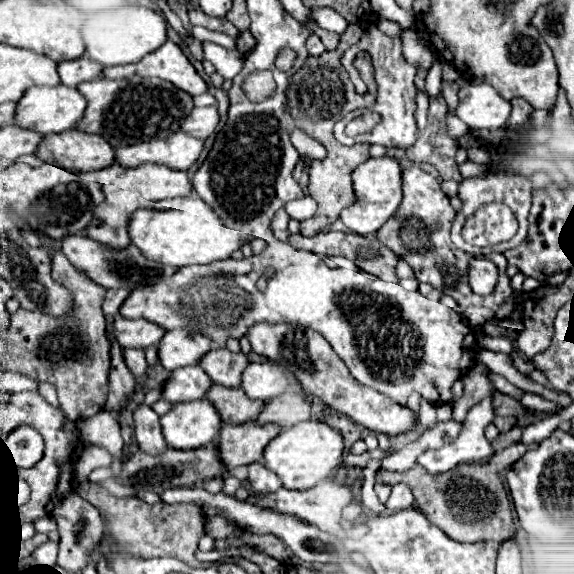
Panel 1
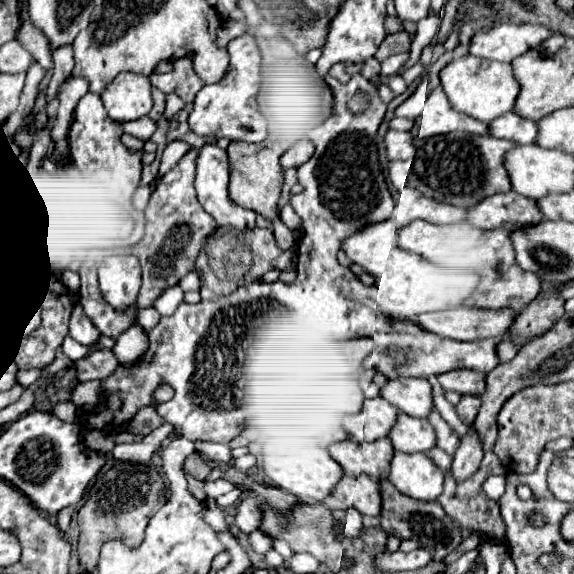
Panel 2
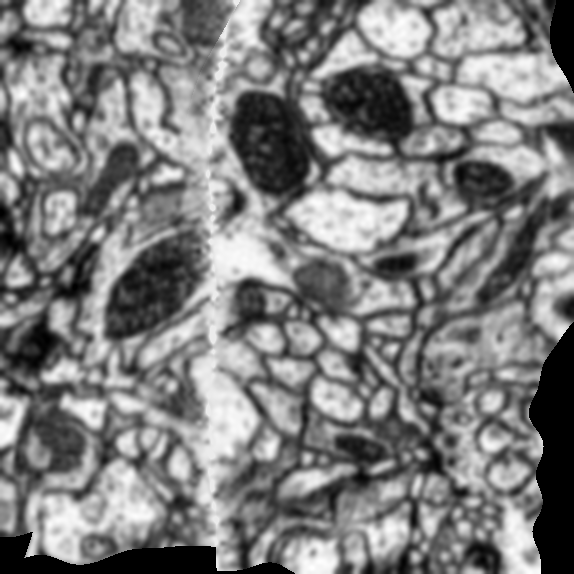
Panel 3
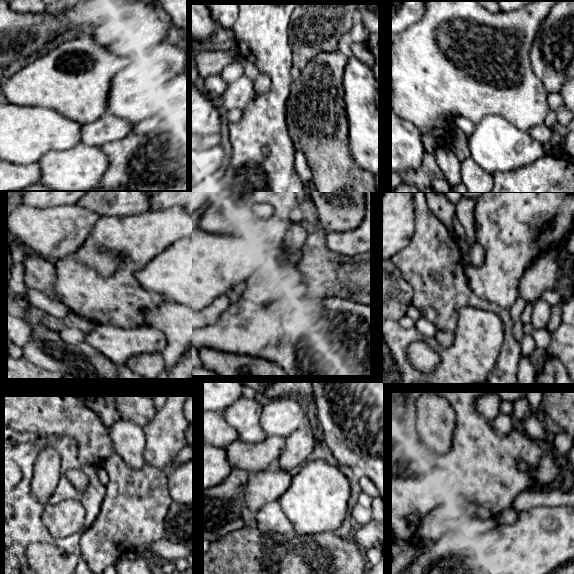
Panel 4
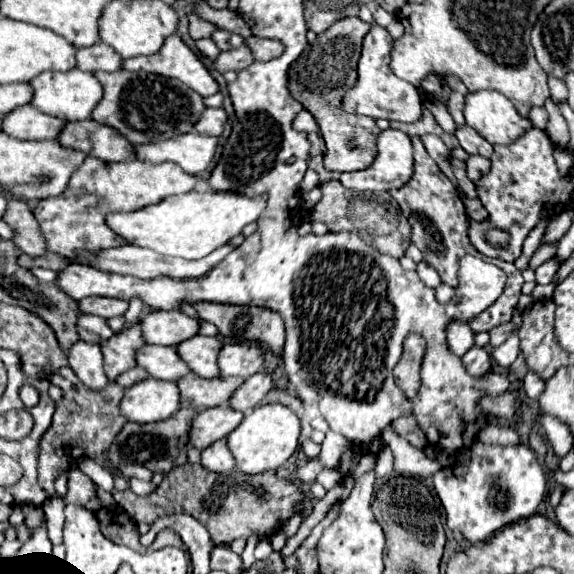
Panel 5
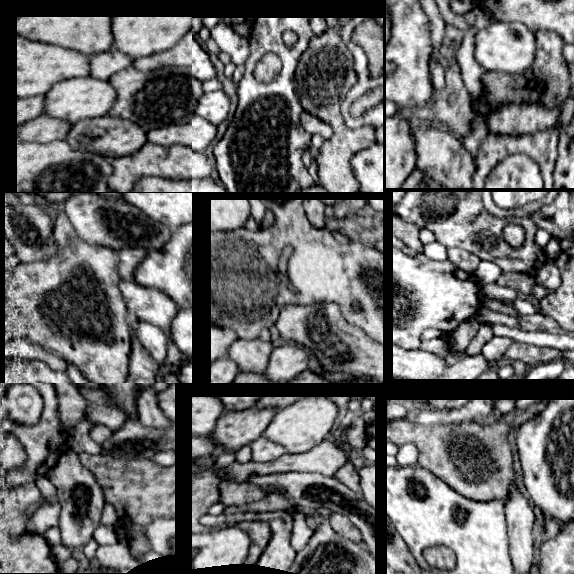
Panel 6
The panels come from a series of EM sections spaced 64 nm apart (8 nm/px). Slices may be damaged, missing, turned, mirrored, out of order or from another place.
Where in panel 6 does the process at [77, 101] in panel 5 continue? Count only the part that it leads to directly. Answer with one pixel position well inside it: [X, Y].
[76, 99]

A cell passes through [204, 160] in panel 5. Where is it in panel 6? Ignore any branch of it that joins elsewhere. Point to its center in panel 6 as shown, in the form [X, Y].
[193, 136]

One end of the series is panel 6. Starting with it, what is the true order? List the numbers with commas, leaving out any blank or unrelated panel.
6, 1, 3, 2, 5, 4

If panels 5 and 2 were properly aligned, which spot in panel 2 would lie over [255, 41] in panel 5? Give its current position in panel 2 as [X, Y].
[366, 60]

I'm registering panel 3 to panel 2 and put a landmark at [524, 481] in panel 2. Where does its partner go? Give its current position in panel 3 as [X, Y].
[446, 406]

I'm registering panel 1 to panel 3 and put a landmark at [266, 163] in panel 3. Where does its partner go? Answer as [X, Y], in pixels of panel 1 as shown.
[254, 180]

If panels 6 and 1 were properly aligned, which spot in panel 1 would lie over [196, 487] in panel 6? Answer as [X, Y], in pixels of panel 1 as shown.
[190, 515]

